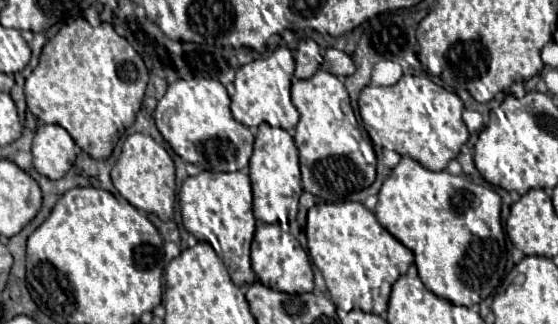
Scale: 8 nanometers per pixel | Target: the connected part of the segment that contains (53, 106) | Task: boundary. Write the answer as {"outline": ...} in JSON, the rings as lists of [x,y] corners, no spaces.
{"outline":[[[81,16],[64,24],[43,47],[37,69],[25,81],[25,99],[37,119],[67,129],[73,141],[93,159],[107,159],[119,141],[119,129],[133,125],[147,79],[143,59],[115,33],[113,25],[91,27]]]}

